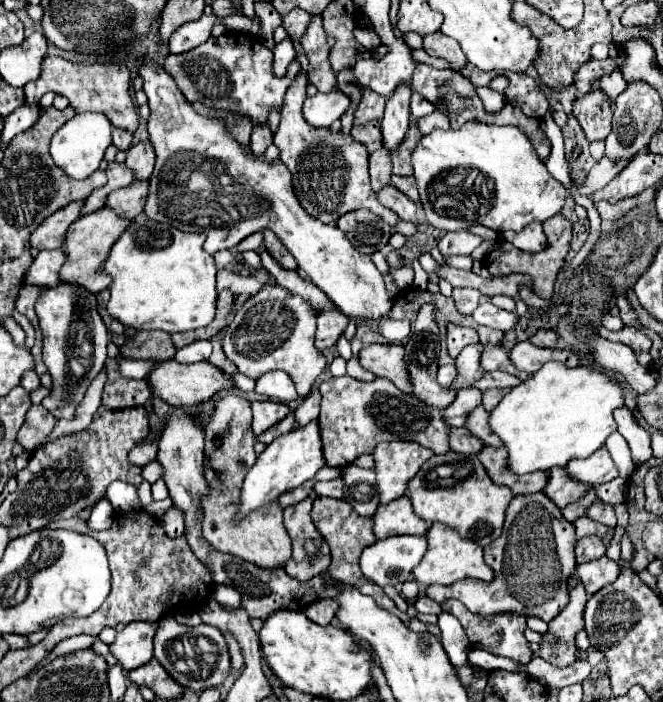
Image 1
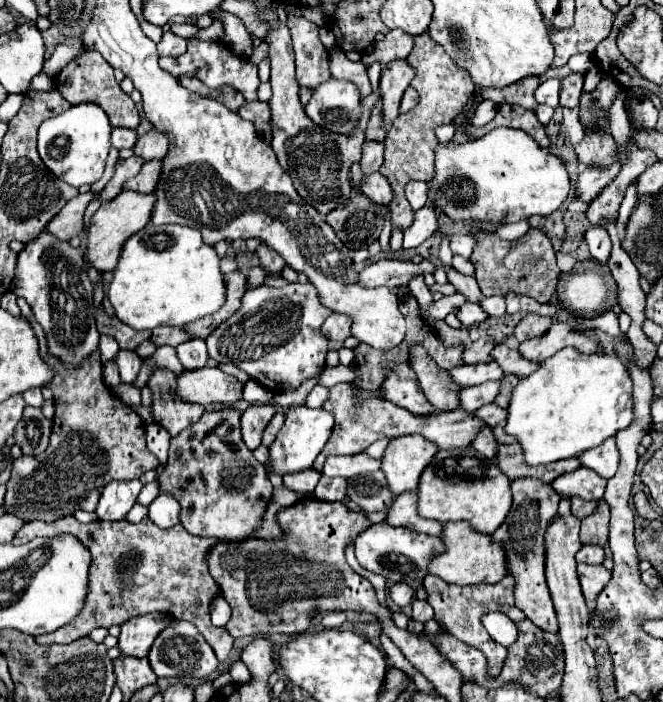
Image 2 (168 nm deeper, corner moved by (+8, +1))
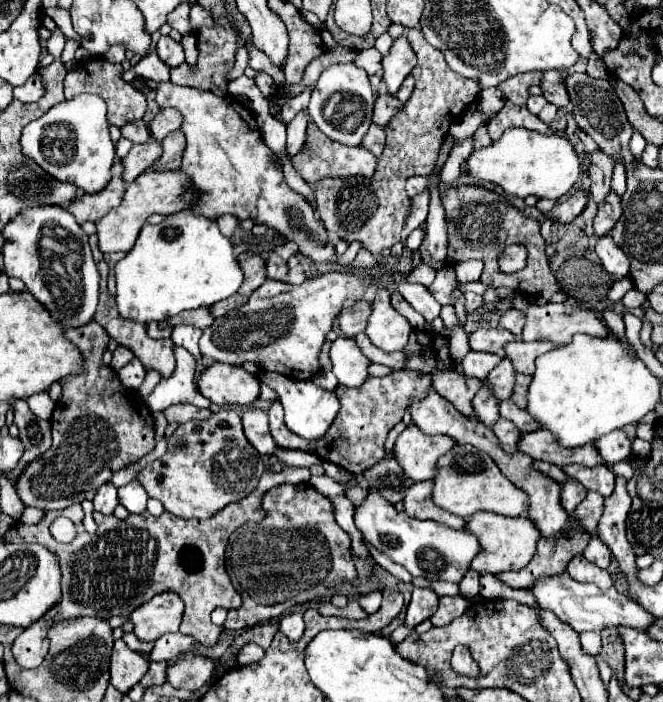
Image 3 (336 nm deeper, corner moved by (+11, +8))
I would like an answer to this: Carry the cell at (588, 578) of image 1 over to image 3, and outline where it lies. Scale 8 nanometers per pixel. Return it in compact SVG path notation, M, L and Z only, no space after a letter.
M576 556L576 560L570 560L568 574L580 582L592 582L602 590L608 590L612 586L612 578L608 570L602 570L596 564L584 560L584 556Z

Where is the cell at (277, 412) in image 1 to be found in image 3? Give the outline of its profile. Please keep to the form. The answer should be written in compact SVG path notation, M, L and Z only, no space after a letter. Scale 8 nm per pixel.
M256 408L246 410L242 414L242 424L244 424L244 434L248 442L252 442L260 454L270 456L276 450L276 444L268 430L268 416L264 410L256 410Z

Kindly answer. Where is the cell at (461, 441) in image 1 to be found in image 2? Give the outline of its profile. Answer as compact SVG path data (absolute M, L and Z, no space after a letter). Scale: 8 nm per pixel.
M485 427L485 429L477 435L473 447L475 447L481 455L485 455L485 457L489 457L489 459L495 459L495 457L497 457L497 447L499 447L499 443L495 441L493 429L491 429L491 427Z

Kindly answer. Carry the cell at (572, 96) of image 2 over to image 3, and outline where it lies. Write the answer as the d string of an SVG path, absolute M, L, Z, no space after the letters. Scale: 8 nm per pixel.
M544 72L542 82L540 82L542 94L548 102L564 108L570 100L568 100L568 90L564 88L564 80L560 76L560 72Z

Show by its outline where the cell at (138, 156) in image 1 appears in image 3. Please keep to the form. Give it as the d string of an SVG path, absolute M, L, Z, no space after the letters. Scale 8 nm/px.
M164 108L164 110L160 110L160 112L156 114L156 118L148 124L148 128L150 128L152 138L154 138L156 142L162 142L170 132L178 130L180 124L182 124L180 112L174 110L174 108Z

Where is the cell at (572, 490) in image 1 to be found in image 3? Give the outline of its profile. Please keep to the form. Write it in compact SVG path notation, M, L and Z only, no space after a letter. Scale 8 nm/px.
M570 464L564 468L564 472L568 478L578 480L586 490L600 492L604 498L608 498L614 490L614 472L604 464L598 464L592 468L582 464Z

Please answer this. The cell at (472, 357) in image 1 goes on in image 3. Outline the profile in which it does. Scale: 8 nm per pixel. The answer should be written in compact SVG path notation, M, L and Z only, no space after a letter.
M478 328L468 336L470 348L480 352L492 352L504 356L504 344L514 340L514 336L504 328Z

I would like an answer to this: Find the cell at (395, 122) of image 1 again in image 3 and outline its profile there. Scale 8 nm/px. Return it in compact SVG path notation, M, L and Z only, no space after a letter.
M400 36L398 40L394 40L390 52L384 56L382 60L384 66L384 84L388 88L388 92L394 96L400 88L400 84L404 82L404 78L412 72L412 68L416 66L416 54L410 48L408 40L404 36Z

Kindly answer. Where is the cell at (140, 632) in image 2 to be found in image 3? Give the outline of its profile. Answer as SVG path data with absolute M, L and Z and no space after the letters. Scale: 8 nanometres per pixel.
M164 592L136 608L130 614L130 622L134 624L134 634L138 640L154 642L166 632L178 632L182 612L182 600L172 592Z

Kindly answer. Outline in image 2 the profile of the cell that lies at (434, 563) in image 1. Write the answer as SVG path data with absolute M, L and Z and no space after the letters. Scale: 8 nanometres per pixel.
M467 521L447 523L443 529L445 553L431 561L429 571L447 583L473 585L473 583L499 583L507 575L507 553L501 543L493 541L491 535L475 531Z

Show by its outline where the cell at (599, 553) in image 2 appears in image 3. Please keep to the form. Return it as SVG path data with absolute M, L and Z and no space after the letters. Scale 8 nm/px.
M592 536L592 540L588 542L588 548L584 548L582 556L600 568L608 568L608 564L610 564L610 550L606 544L602 544L602 540L598 540L598 536Z

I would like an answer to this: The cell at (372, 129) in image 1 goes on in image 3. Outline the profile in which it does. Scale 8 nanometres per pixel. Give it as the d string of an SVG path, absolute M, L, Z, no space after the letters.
M380 94L374 102L374 116L372 122L378 126L386 126L390 122L390 118L402 108L402 102L396 96L390 94Z

